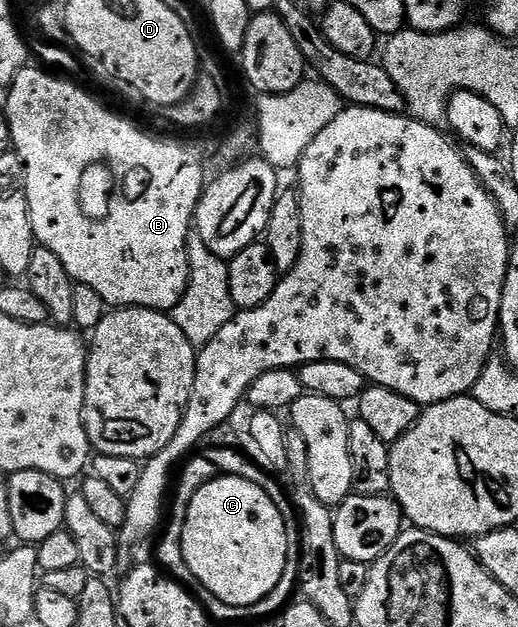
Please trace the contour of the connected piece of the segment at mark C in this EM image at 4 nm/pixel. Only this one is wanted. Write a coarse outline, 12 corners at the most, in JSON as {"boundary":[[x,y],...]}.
{"boundary":[[244,478],[193,500],[189,572],[230,606],[264,602],[287,563],[288,519]]}

